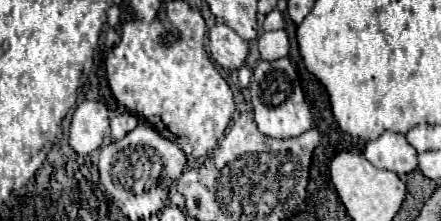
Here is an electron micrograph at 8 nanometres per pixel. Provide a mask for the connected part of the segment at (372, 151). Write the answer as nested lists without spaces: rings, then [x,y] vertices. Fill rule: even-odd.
[[[384,132],[378,140],[366,144],[364,156],[380,170],[390,170],[398,176],[406,176],[418,166],[418,152],[406,142],[404,134]]]

